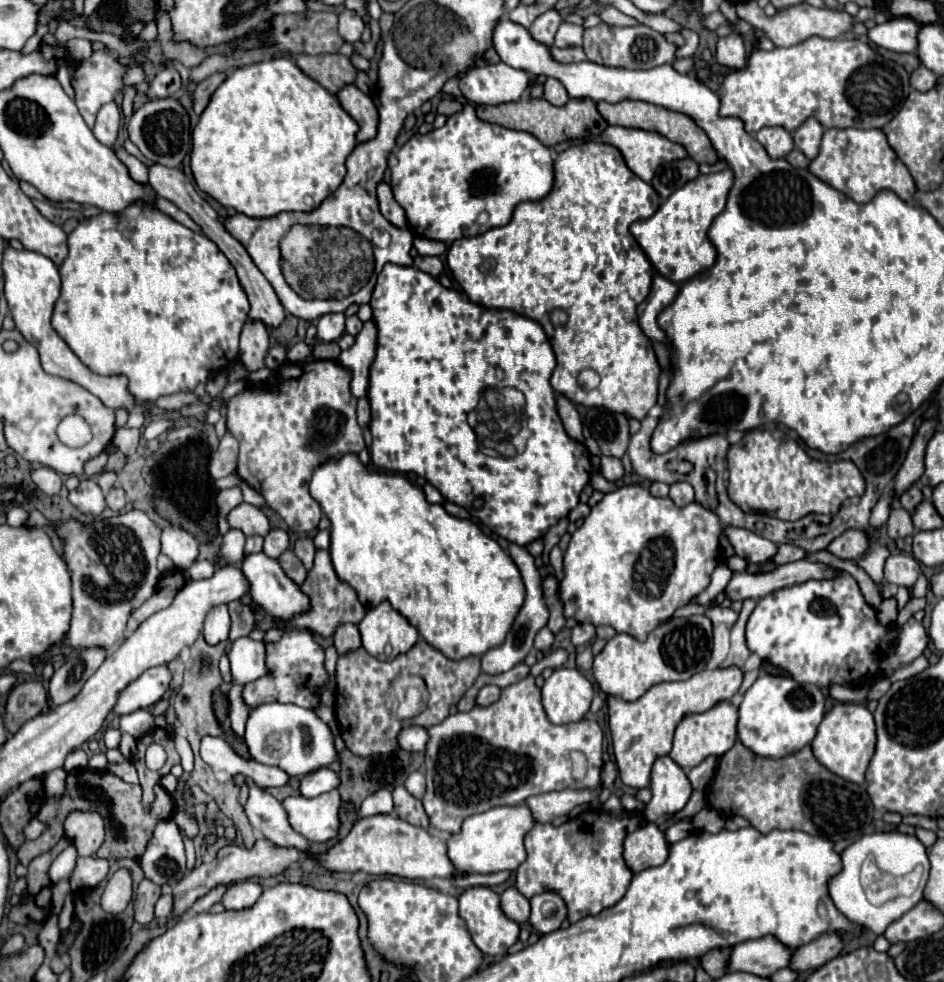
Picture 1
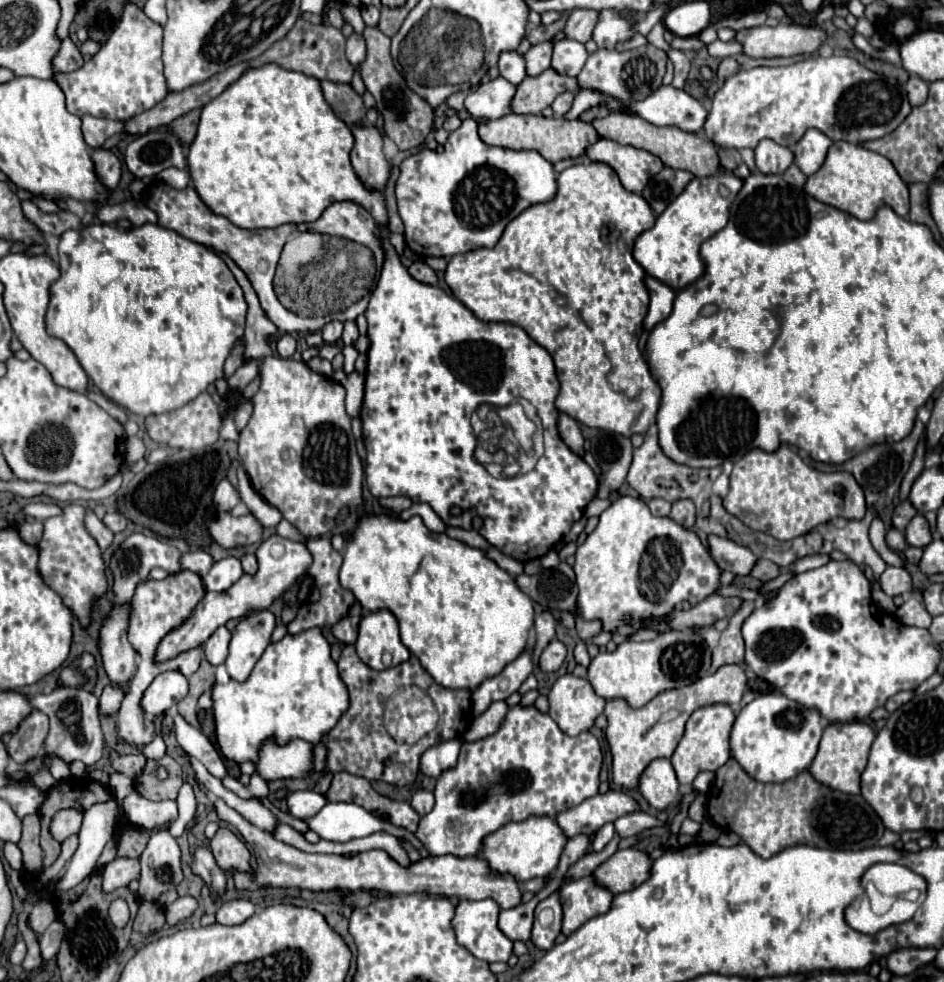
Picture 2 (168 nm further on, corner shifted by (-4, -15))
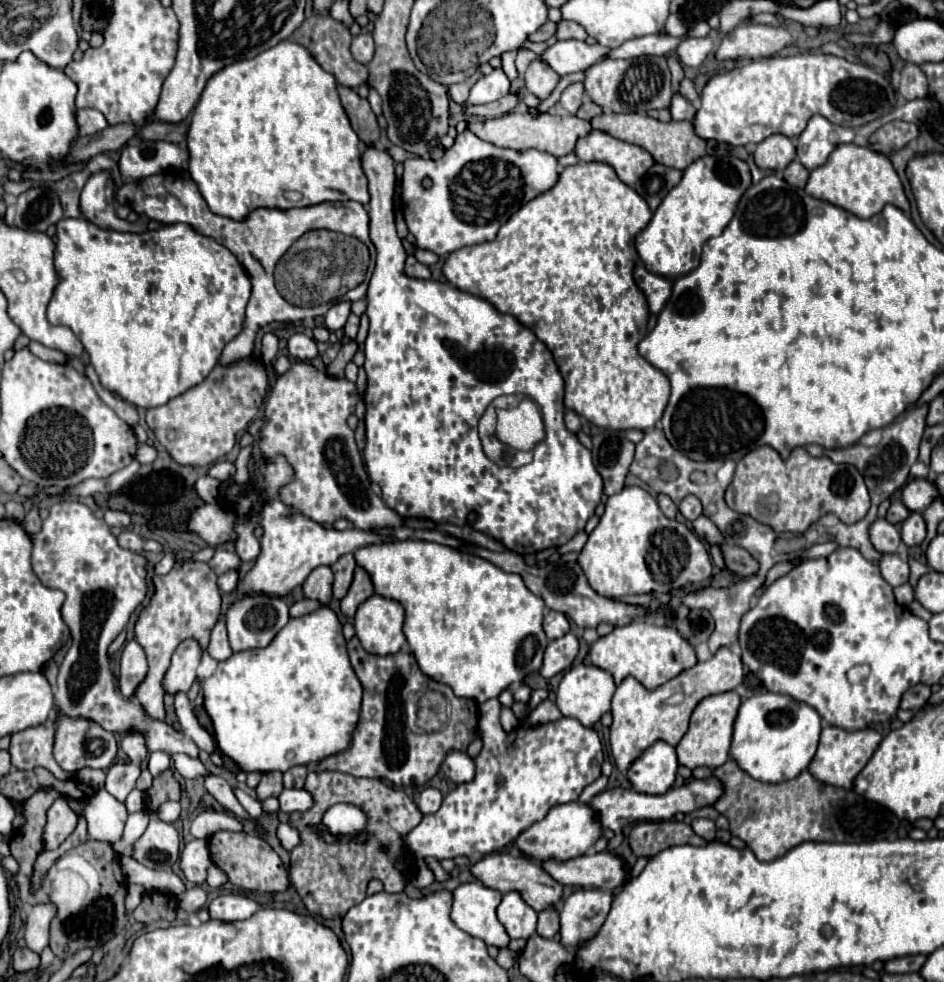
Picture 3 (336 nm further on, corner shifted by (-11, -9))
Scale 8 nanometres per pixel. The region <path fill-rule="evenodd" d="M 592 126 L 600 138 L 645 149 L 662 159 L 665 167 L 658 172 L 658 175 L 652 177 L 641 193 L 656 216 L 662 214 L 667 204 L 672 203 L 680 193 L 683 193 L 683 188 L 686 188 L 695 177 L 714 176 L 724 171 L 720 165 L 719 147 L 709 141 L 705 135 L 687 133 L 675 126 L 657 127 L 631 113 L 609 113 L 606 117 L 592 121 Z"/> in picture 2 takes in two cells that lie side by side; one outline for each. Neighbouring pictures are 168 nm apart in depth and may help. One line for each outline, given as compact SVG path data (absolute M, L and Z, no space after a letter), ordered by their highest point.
M609 113L606 117L592 121L592 126L600 138L645 149L662 159L665 167L690 171L695 177L714 176L724 171L720 165L719 147L705 135L687 133L675 126L657 127L631 113Z
M664 167L648 182L641 196L650 204L656 216L659 216L666 210L667 204L683 193L683 188L686 188L694 178L695 175L690 171Z

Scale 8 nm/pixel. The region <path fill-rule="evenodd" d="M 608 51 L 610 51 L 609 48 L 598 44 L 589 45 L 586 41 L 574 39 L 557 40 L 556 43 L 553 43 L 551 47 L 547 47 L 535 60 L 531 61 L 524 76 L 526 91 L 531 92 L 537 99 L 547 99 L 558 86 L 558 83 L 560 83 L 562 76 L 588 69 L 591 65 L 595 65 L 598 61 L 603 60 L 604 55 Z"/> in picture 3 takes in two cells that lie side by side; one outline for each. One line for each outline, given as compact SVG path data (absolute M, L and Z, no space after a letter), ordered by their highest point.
M557 40L551 47L547 47L538 59L549 65L549 68L560 76L565 76L595 65L603 60L608 51L609 48L598 44L589 45L586 41Z
M536 57L525 72L524 86L526 91L531 92L537 99L544 100L551 96L561 78L562 76L549 68L549 65Z

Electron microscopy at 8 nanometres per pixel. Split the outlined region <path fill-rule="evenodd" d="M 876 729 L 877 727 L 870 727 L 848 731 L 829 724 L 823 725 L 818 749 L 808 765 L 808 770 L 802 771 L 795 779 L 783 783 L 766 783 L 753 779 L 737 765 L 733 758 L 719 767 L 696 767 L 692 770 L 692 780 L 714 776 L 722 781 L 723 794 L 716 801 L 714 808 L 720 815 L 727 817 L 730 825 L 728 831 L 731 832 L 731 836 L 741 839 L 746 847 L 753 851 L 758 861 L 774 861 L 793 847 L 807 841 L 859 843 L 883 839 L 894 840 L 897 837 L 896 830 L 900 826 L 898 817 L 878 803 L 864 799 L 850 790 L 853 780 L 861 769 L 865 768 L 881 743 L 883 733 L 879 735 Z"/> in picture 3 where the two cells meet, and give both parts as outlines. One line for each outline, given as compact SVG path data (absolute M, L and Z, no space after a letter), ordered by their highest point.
M829 724L823 725L817 752L815 752L811 763L808 765L809 773L817 781L826 783L826 785L850 789L857 774L865 768L875 750L877 750L879 743L881 743L883 733L879 735L875 731L876 729L877 727L870 727L857 731L848 731Z
M733 758L719 767L696 767L692 770L692 780L709 778L709 776L718 777L718 780L722 781L723 794L716 801L714 808L720 815L727 817L730 825L728 831L731 832L731 836L741 839L746 847L753 851L758 861L774 861L793 847L807 841L859 843L883 839L894 840L897 837L896 830L900 826L900 820L893 812L878 803L864 799L861 795L856 795L850 789L821 783L809 773L809 770L802 771L795 779L775 784L753 779L737 765Z

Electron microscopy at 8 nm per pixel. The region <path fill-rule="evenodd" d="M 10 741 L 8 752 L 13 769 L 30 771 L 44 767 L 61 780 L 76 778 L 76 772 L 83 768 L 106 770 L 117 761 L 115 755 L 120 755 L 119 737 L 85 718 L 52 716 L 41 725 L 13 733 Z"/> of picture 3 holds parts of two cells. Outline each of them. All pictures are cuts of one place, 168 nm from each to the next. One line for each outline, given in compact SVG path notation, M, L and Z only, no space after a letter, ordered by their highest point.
M50 717L41 725L17 731L11 735L9 755L13 769L30 771L44 767L57 779L76 778L76 774L63 770L55 758L55 717Z
M55 716L55 758L63 770L76 774L83 768L106 770L117 761L115 757L119 751L119 737L105 731L103 727L89 721L89 719L72 719L64 716Z

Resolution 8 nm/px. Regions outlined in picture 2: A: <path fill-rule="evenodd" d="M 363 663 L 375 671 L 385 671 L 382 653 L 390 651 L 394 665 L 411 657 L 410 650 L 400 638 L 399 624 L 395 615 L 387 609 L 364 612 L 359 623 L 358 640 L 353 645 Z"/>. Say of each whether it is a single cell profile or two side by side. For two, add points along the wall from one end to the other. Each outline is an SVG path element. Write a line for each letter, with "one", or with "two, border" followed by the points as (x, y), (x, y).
A: one

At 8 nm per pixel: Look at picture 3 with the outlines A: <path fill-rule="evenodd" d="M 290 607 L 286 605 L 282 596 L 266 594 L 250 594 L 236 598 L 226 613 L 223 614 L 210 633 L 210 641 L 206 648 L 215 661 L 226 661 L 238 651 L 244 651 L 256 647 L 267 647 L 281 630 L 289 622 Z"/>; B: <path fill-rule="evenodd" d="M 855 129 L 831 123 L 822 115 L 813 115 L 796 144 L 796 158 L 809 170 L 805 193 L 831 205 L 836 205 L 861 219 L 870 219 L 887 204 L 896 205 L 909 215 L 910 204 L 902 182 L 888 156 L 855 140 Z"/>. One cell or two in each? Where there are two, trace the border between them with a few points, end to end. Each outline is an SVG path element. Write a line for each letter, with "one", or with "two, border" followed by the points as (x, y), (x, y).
A: two, border (223, 617), (228, 643), (234, 651)
B: two, border (855, 141), (839, 144), (828, 155), (825, 162), (810, 172)

